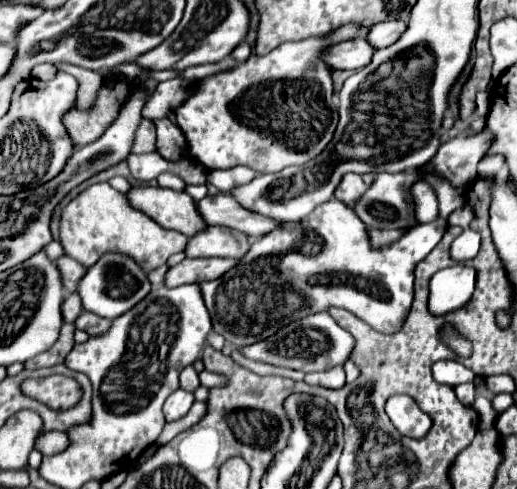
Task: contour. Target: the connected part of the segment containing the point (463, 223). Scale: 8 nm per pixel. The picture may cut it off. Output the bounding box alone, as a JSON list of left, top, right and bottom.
[448,203,474,229]

